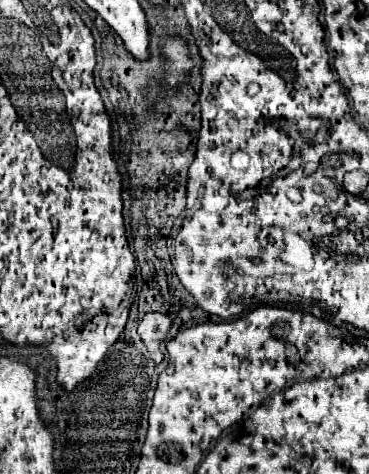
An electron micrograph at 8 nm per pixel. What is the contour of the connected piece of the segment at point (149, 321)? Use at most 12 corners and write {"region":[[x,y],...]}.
{"region":[[160,312],[142,318],[138,334],[148,350],[158,350],[172,322]]}

